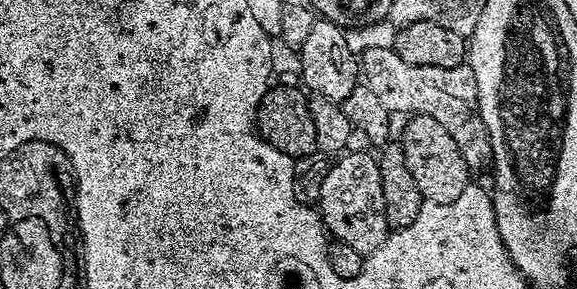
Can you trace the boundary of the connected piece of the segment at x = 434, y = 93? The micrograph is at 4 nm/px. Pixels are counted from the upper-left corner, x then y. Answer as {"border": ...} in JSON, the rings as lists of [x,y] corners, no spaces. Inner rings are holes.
{"border":[[[373,47],[361,53],[362,80],[377,95],[377,100],[392,115],[414,115],[428,113],[449,135],[453,135],[453,143],[465,159],[468,170],[483,169],[492,164],[491,140],[489,131],[481,119],[479,96],[477,95],[477,79],[473,75],[470,64],[457,67],[417,67],[413,63],[405,63],[394,48],[382,49]]]}

